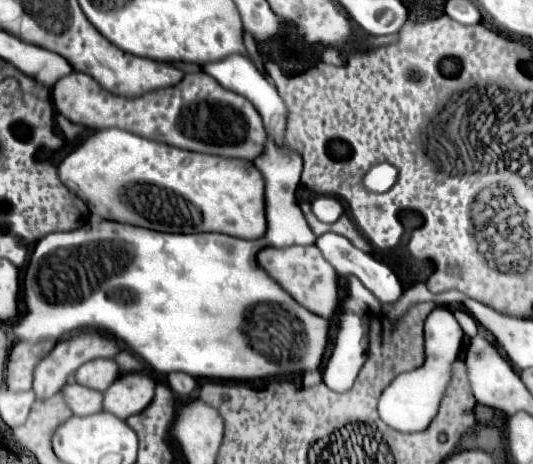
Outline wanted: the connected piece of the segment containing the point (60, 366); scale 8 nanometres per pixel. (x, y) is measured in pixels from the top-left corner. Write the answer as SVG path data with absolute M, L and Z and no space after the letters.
M82 330L82 332L72 334L66 340L60 340L58 346L54 348L54 352L50 352L34 370L34 388L32 390L36 394L36 400L46 400L46 398L54 396L66 384L68 374L78 370L84 362L90 362L96 358L114 358L118 352L120 352L120 344L116 338L104 336L94 330Z

